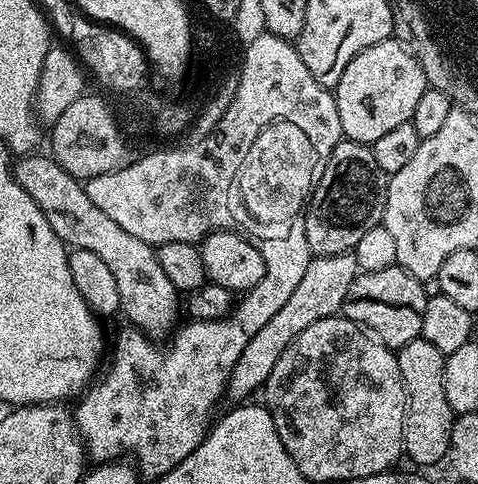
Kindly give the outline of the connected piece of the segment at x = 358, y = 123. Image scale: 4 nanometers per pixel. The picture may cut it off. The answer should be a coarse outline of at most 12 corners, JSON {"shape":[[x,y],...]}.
{"shape":[[399,42],[365,48],[333,87],[343,138],[411,121],[428,88]]}

